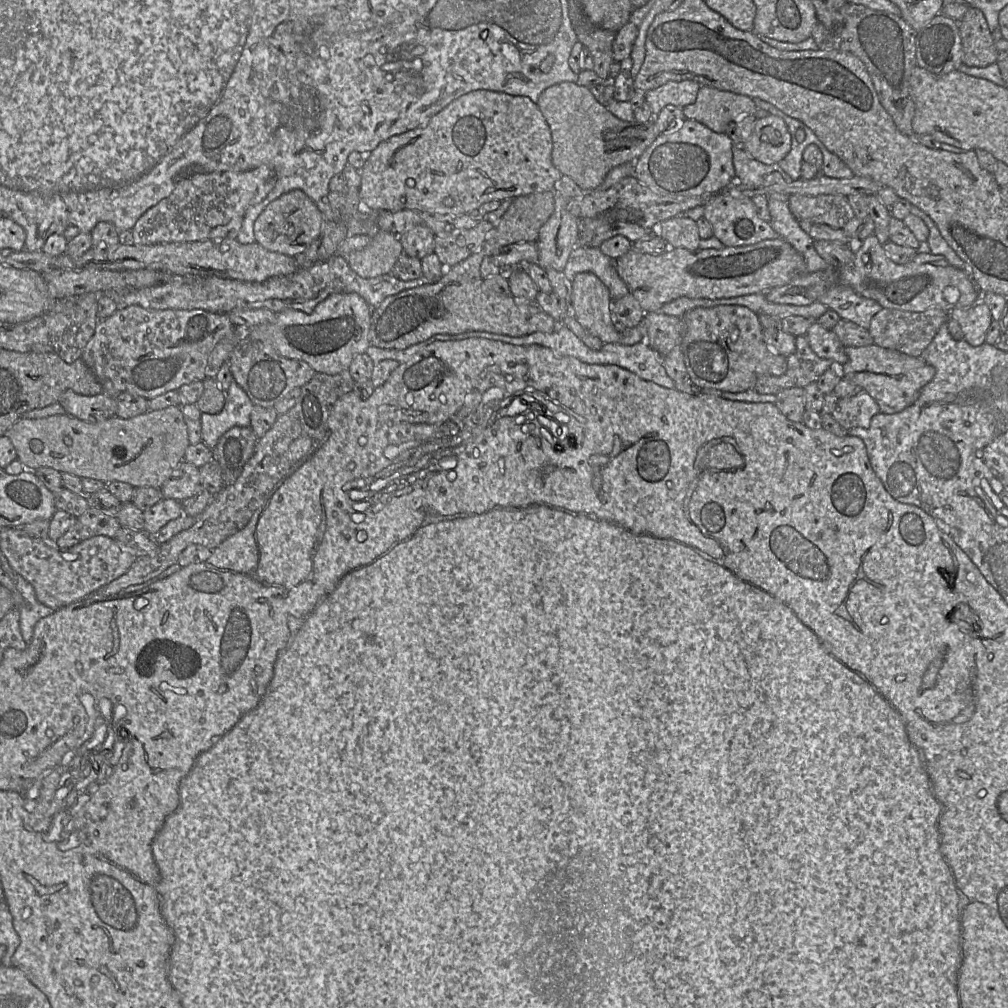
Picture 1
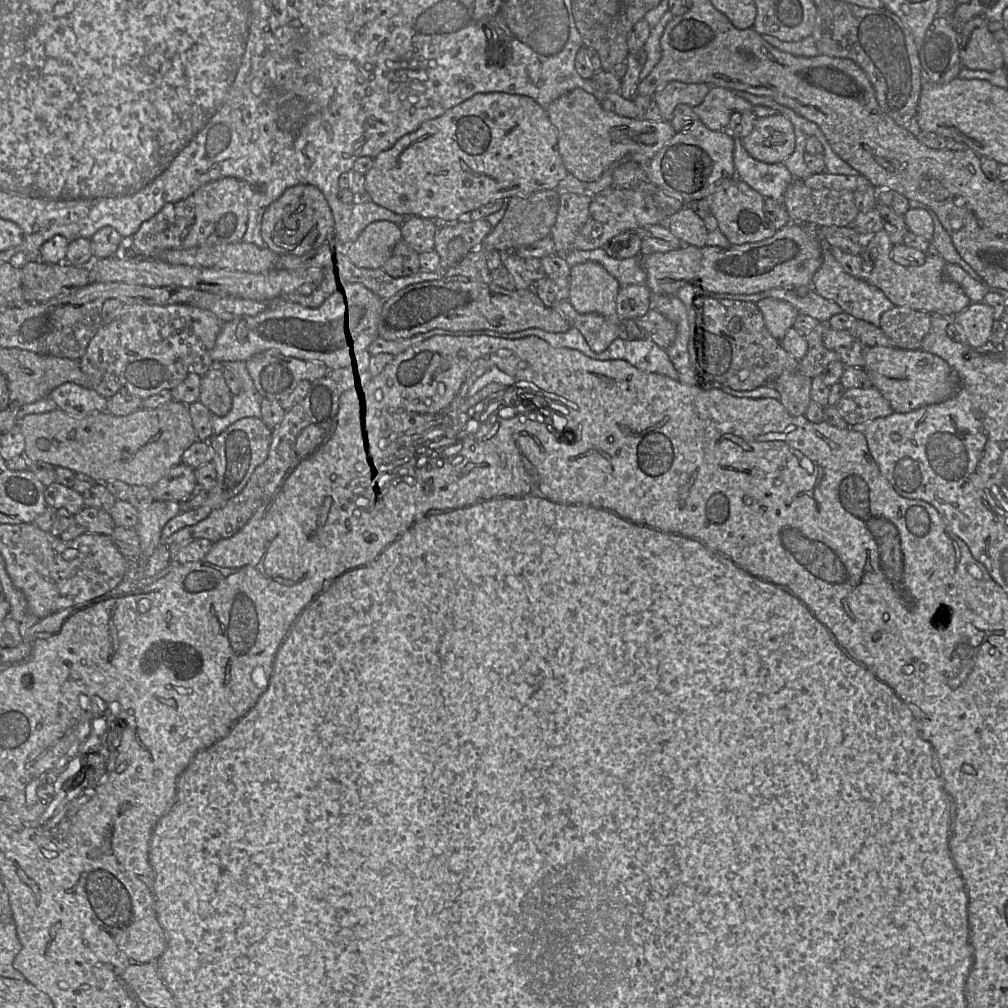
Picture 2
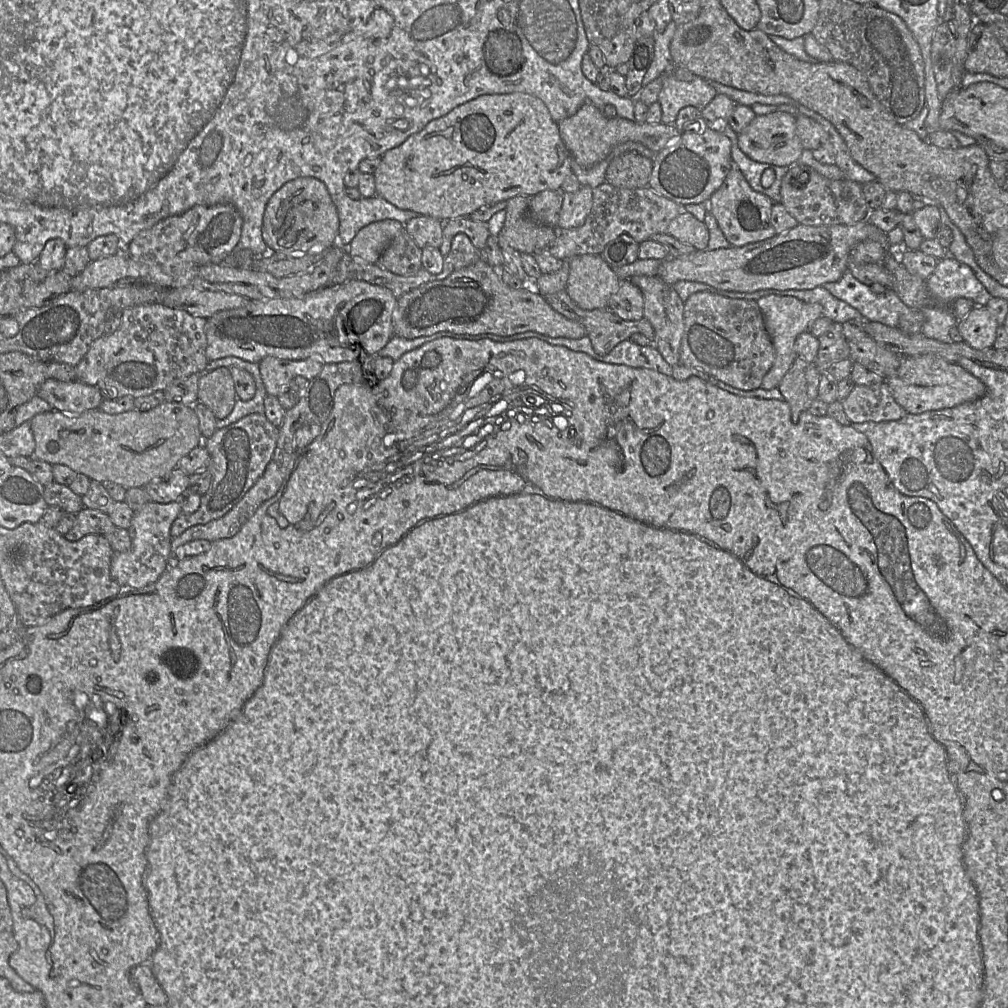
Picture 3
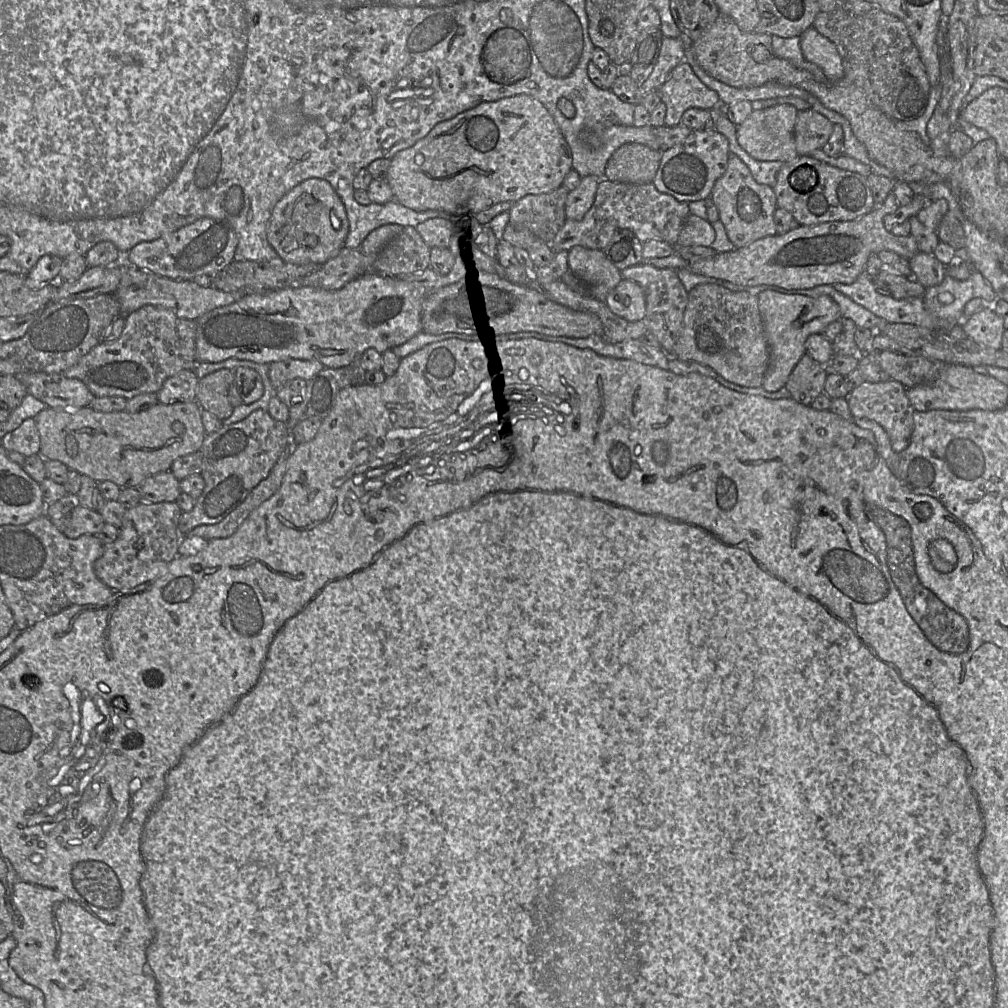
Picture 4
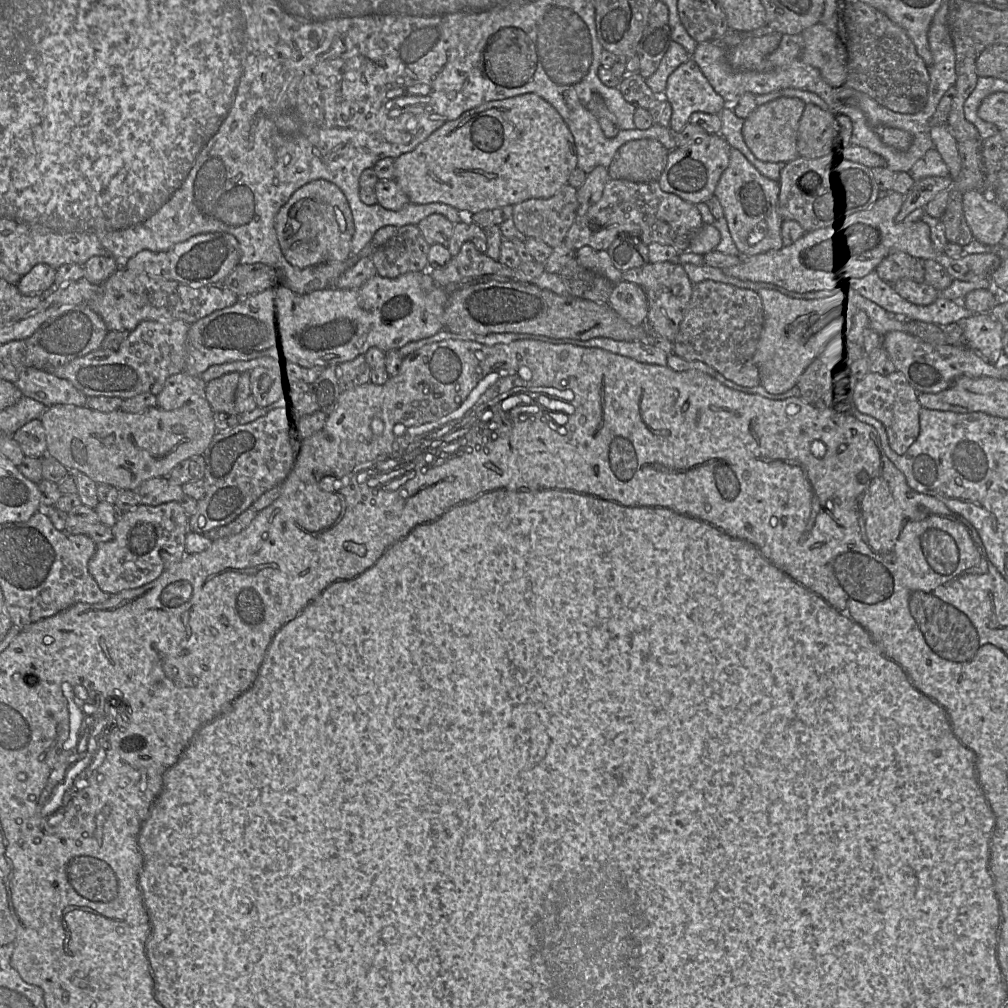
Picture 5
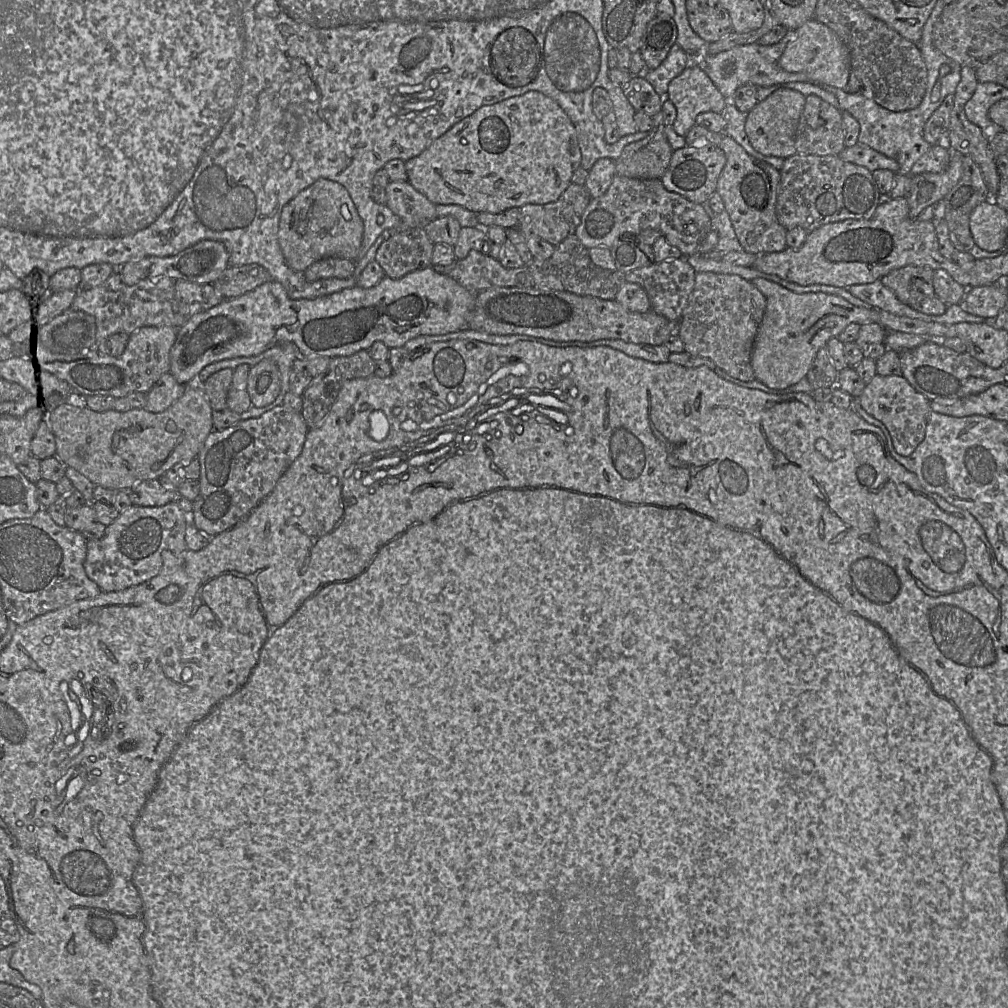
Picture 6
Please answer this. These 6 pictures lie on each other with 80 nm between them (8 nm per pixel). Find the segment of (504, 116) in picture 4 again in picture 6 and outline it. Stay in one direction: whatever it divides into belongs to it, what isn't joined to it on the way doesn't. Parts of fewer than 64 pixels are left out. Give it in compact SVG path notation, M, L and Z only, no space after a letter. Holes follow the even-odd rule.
M529 91L521 96L515 96L493 105L479 108L470 116L459 121L443 135L434 140L431 145L419 155L405 161L407 181L429 201L443 205L459 205L475 214L487 212L498 214L510 208L521 208L526 204L548 204L555 202L571 184L573 173L580 167L581 150L577 140L576 129L562 108L551 98L541 92Z

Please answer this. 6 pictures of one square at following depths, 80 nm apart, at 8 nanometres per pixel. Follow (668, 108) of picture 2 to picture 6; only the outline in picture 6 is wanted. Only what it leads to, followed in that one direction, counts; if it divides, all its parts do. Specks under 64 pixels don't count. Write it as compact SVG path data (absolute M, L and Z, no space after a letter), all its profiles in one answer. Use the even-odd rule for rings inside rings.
M693 62L680 75L671 80L664 99L670 100L676 108L676 118L672 128L682 137L685 137L689 130L696 125L695 120L699 114L705 112L721 114L727 103L730 102L722 96L700 66Z

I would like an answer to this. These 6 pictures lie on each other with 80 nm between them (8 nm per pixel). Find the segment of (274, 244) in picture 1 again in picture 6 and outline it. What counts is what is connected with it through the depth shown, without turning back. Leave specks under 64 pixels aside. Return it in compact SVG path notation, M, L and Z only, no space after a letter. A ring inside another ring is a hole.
M318 179L282 209L278 237L287 264L304 272L315 262L328 257L357 259L363 231L363 221L348 190L336 181Z

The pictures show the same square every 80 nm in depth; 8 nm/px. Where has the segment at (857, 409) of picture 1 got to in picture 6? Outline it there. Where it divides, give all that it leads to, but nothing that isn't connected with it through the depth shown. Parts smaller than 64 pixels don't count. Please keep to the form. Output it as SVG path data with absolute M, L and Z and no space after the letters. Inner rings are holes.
M876 374L866 383L857 399L861 407L871 416L881 421L889 431L895 451L902 455L910 455L925 437L927 419L931 409L931 401L918 392L903 375L882 376Z

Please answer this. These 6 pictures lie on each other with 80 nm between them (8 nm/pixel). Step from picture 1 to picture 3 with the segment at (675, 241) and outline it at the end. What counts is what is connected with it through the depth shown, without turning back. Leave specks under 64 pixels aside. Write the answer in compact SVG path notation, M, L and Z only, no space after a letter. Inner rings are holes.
M687 211L682 212L670 222L667 233L698 251L708 247L709 229L703 221L699 221Z

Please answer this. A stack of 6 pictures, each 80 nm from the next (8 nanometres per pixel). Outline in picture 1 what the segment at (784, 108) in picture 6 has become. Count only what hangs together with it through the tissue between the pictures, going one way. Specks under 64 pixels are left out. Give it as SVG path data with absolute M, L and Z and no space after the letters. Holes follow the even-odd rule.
M768 115L756 120L743 148L755 160L763 164L774 164L789 153L791 140L792 136L784 120Z

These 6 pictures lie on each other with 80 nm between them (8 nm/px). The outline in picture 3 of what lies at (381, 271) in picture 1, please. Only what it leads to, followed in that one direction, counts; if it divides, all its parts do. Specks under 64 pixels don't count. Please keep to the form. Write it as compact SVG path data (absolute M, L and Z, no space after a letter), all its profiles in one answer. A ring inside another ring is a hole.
M383 220L369 224L356 235L347 248L354 260L377 264L381 254L404 229L396 220Z

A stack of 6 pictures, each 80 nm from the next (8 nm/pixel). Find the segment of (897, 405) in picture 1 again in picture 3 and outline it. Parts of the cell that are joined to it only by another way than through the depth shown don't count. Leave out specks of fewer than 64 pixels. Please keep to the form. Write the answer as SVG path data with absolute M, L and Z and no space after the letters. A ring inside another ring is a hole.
M933 355L902 357L895 374L885 379L895 401L910 414L952 408L975 401L986 393L984 383L960 365Z

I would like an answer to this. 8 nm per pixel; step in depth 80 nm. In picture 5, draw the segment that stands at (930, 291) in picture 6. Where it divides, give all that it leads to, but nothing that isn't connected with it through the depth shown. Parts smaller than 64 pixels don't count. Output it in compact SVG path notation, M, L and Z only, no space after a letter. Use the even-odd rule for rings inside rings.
M903 252L890 253L875 270L875 275L889 284L903 279L922 283L924 282L924 273L923 261Z

